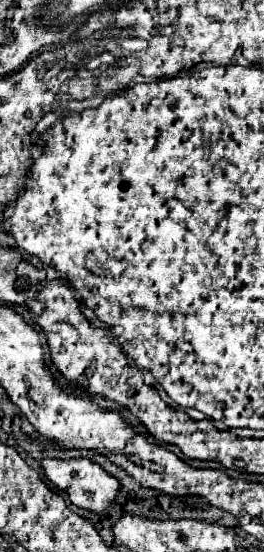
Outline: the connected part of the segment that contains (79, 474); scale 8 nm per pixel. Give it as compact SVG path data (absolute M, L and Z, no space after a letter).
M44 459L42 467L46 471L46 477L62 491L68 493L70 501L96 515L106 515L106 511L114 505L114 499L118 495L120 483L112 475L108 475L100 465L88 461L88 459L72 459L72 461L54 461L54 459Z

